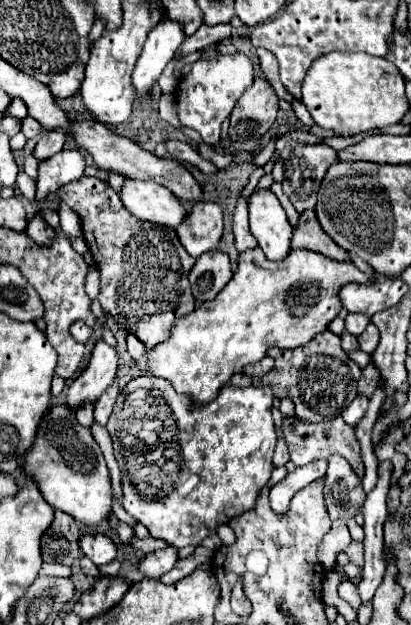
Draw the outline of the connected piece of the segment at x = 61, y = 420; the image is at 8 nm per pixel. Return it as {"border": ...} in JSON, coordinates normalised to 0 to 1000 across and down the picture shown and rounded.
{"border":[[[131,648],[97,674],[88,706],[63,728],[58,754],[78,760],[107,798],[141,818],[165,821],[209,843],[238,843],[273,824],[268,754],[224,693],[190,680],[161,648]]]}

